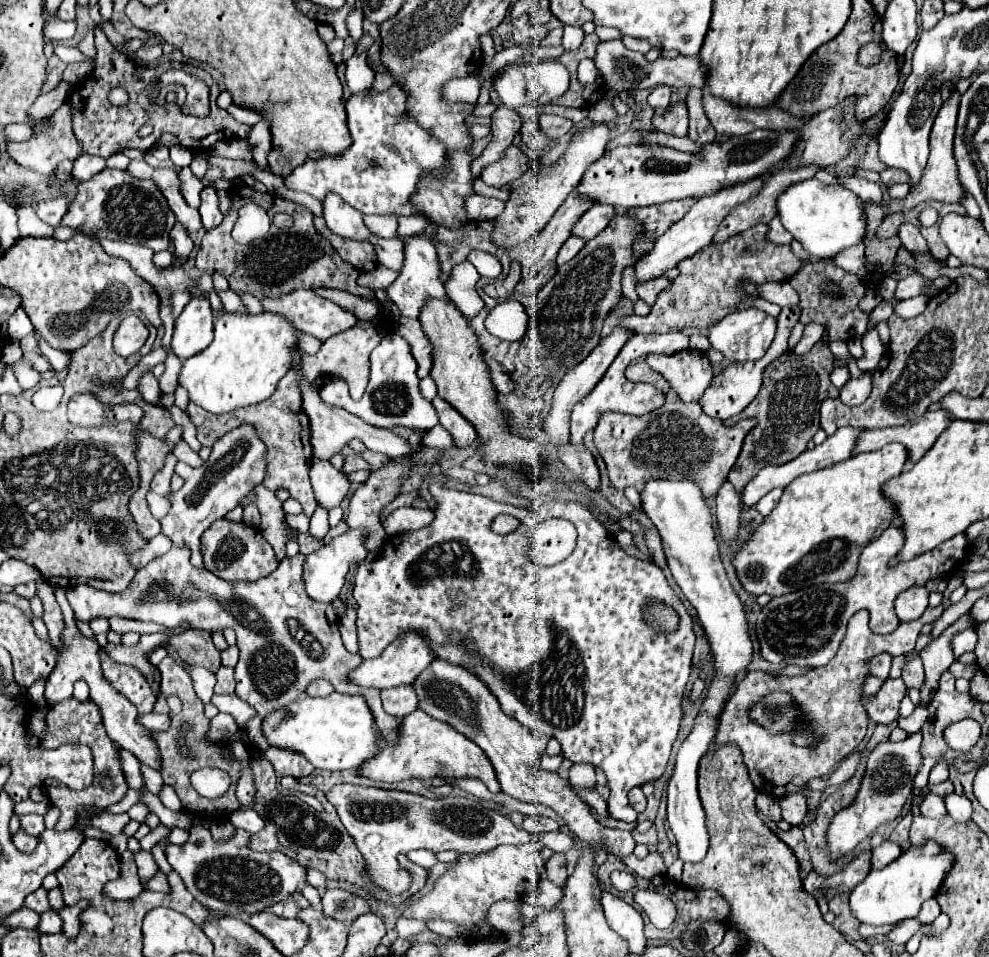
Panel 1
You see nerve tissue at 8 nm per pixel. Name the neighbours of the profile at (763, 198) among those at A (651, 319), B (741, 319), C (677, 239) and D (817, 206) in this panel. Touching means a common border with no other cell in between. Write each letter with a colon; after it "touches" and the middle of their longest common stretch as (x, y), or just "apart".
A: touches (733, 235)
B: apart
C: touches (735, 208)
D: touches (786, 189)

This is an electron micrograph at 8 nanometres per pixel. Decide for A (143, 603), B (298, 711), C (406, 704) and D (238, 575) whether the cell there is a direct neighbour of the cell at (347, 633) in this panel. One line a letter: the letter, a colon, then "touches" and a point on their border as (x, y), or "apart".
A: touches (342, 640)
B: apart
C: apart
D: apart

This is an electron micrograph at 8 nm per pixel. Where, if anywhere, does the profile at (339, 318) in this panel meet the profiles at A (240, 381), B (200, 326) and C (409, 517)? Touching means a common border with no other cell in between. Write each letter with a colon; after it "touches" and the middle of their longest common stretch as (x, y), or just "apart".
A: touches (285, 316)
B: apart
C: apart

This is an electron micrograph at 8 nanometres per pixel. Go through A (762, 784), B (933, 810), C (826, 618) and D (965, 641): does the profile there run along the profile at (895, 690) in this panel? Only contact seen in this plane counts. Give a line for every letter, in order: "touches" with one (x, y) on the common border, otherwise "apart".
A: touches (866, 713)
B: apart
C: apart
D: apart

